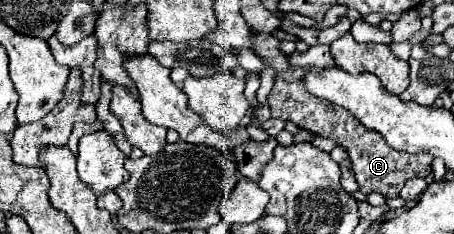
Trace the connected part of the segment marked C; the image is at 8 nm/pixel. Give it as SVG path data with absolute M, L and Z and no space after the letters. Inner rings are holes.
M257 35L253 49L259 57L269 61L269 67L277 71L275 85L267 97L271 107L271 117L281 117L285 121L289 119L301 129L307 129L315 135L323 135L327 139L333 139L337 145L343 145L349 151L351 169L365 195L381 193L387 199L395 199L395 195L401 191L407 179L427 177L431 173L431 161L433 161L431 155L423 155L423 153L409 155L405 151L395 151L393 147L387 145L387 141L379 133L363 127L363 123L359 123L359 119L355 119L347 109L339 105L331 105L325 99L311 95L303 83L305 69L285 69L287 57L279 51L279 41L275 35Z

